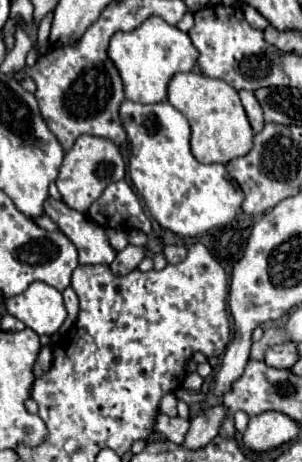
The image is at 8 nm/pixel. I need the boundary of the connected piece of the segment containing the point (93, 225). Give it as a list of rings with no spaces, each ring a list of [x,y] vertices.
[[[52,197],[44,203],[44,213],[76,245],[82,265],[110,265],[116,259],[116,251],[110,247],[106,231],[88,215],[74,211]]]

